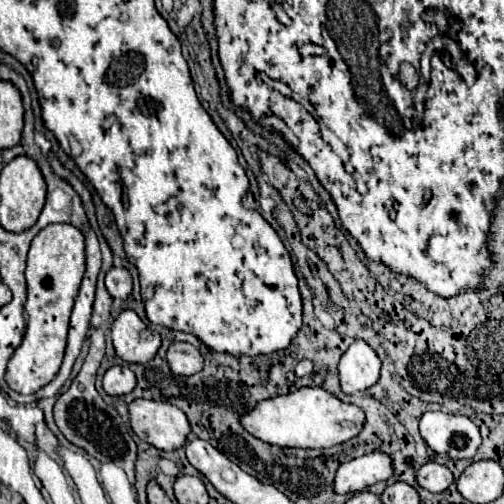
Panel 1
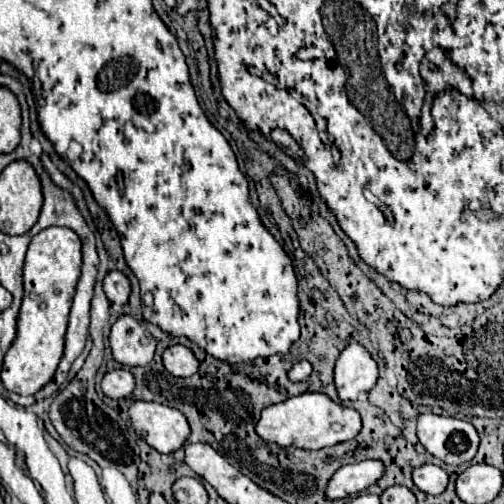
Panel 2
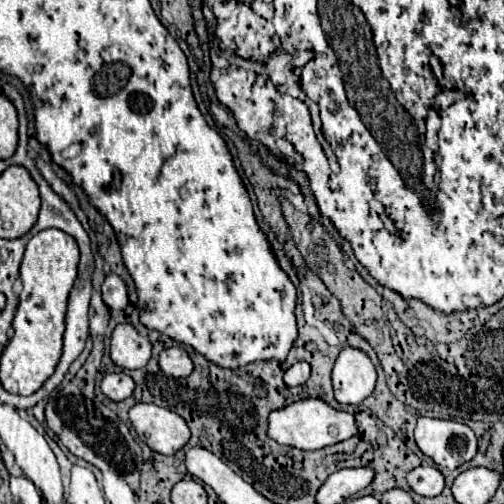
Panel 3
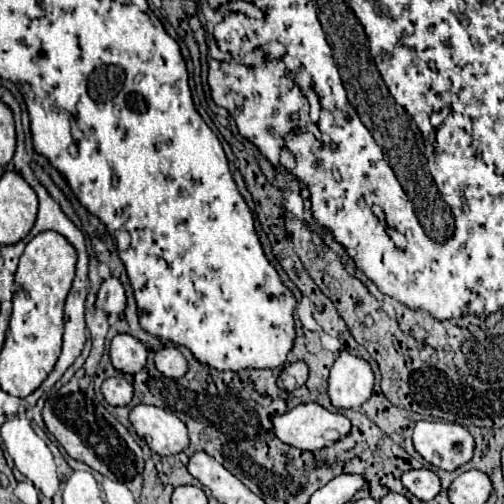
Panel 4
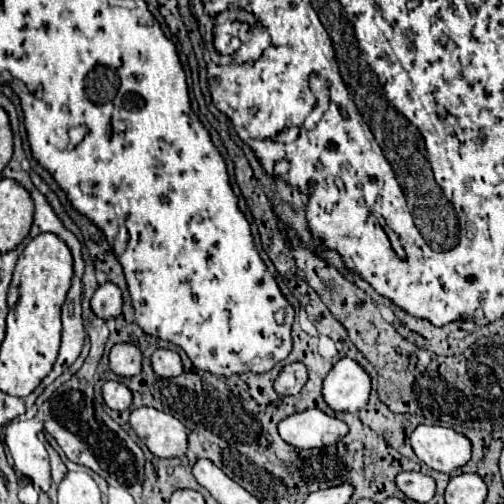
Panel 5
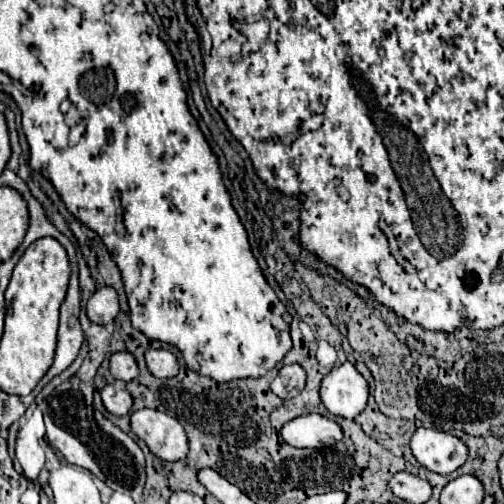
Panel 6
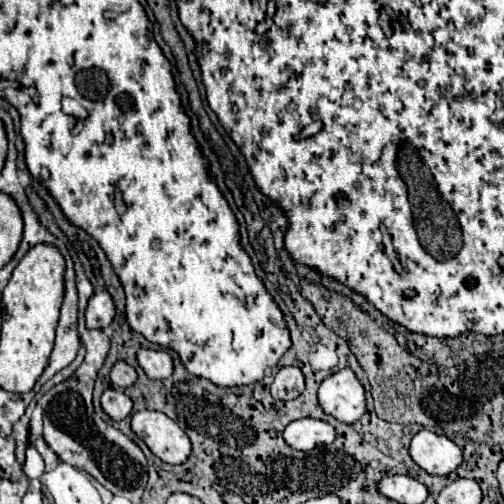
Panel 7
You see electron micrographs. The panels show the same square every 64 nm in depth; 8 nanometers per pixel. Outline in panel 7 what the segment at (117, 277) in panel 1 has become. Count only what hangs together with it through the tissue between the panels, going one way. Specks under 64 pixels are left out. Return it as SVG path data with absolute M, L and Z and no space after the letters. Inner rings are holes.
M102 290L96 292L90 300L88 300L88 308L86 308L86 326L88 328L106 328L116 314L116 306L112 296Z

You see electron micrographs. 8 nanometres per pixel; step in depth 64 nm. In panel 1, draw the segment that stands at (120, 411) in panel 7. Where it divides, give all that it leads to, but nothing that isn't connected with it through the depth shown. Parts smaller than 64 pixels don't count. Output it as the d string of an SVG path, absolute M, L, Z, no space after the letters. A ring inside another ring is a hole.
M112 366L104 374L104 392L110 396L124 396L136 388L136 376L128 366Z

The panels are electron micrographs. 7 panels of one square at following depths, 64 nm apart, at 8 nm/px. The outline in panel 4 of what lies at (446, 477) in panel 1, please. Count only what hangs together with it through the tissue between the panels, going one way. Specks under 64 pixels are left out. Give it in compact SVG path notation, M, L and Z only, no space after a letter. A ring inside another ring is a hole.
M430 468L406 472L402 476L402 484L420 500L432 500L440 492L440 478Z

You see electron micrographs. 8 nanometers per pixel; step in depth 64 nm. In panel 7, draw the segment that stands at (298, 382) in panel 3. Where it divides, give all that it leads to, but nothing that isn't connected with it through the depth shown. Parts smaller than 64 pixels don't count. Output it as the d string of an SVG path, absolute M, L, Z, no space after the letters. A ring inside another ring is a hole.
M284 366L272 382L272 396L278 400L294 400L304 390L304 374L298 366Z

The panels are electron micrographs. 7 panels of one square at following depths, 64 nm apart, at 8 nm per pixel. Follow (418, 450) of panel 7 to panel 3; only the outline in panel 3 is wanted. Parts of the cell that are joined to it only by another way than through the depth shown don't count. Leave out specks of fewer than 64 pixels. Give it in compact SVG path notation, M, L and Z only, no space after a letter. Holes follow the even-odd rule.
M422 416L418 418L414 438L426 456L450 470L470 462L478 448L472 428L454 420Z

